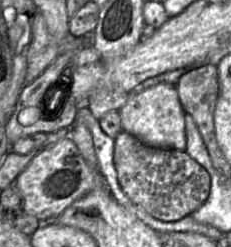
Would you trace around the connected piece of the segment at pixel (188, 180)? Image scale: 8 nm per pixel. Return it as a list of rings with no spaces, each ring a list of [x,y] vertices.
[[[125,130],[115,139],[114,164],[119,184],[129,199],[161,221],[178,221],[208,198],[210,177],[185,151],[152,148]]]

